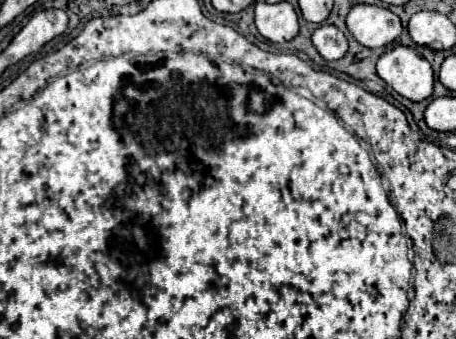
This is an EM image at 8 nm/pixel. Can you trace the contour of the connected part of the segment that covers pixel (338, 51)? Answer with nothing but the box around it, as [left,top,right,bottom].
[311,25,347,61]

